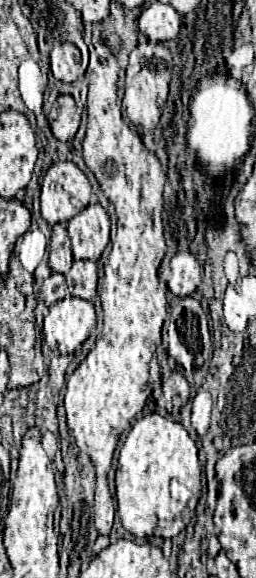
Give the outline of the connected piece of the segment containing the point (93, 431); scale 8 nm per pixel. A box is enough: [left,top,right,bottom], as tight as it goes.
[65,23,167,554]

